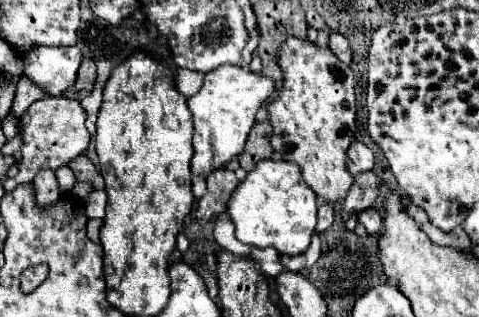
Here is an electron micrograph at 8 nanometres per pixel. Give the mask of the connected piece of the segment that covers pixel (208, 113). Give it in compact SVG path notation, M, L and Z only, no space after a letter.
M235 65L217 67L215 71L205 75L201 91L187 99L189 111L193 115L195 155L191 159L191 171L195 175L209 175L243 151L245 139L255 125L255 113L273 95L273 91L273 79Z

